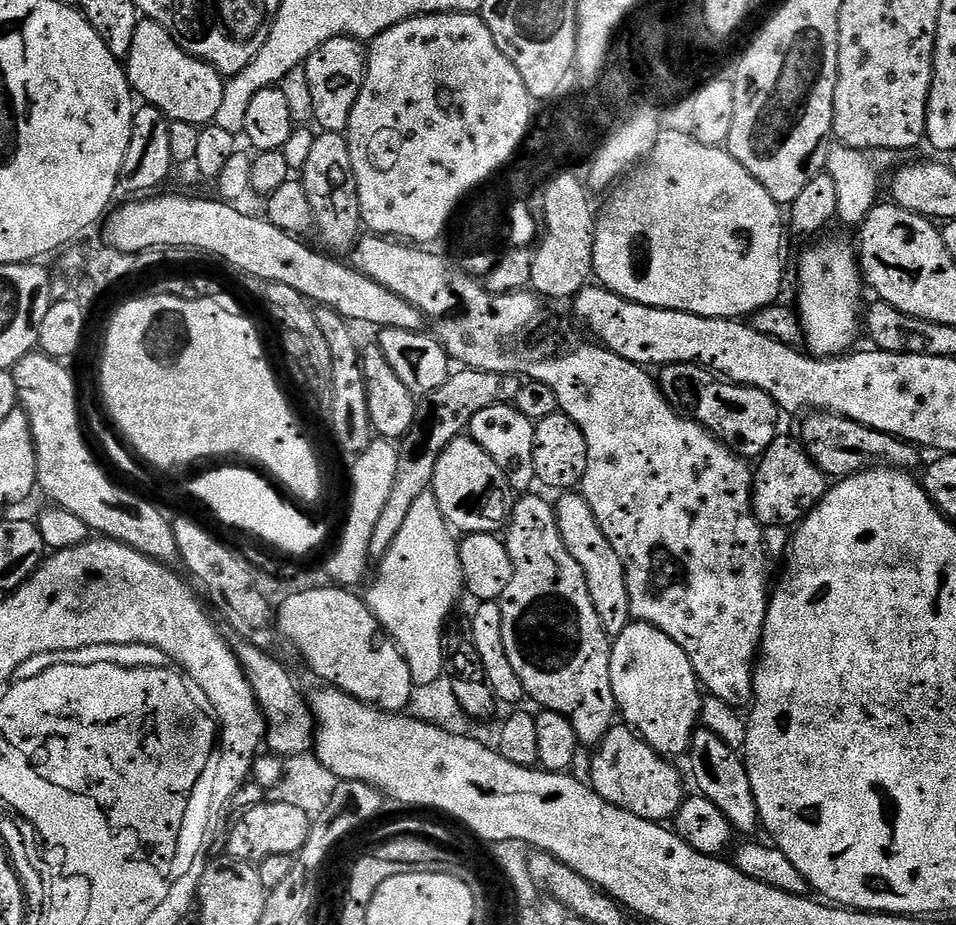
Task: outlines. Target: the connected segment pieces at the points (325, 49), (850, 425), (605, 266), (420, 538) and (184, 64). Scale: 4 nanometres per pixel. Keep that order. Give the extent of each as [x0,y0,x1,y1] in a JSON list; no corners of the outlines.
[[303,36,368,133],[798,410,921,478],[592,130,786,320],[366,490,465,685],[126,19,225,125]]

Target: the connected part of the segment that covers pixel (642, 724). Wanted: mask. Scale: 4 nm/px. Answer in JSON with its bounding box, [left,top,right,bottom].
[610,622,702,757]

